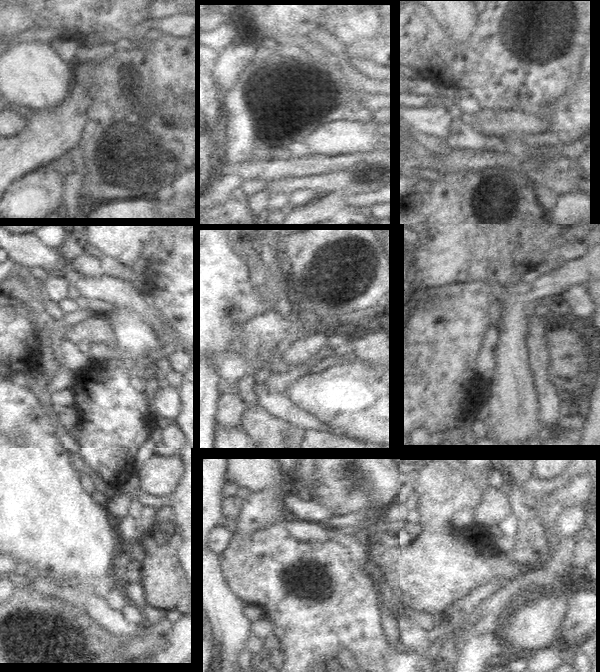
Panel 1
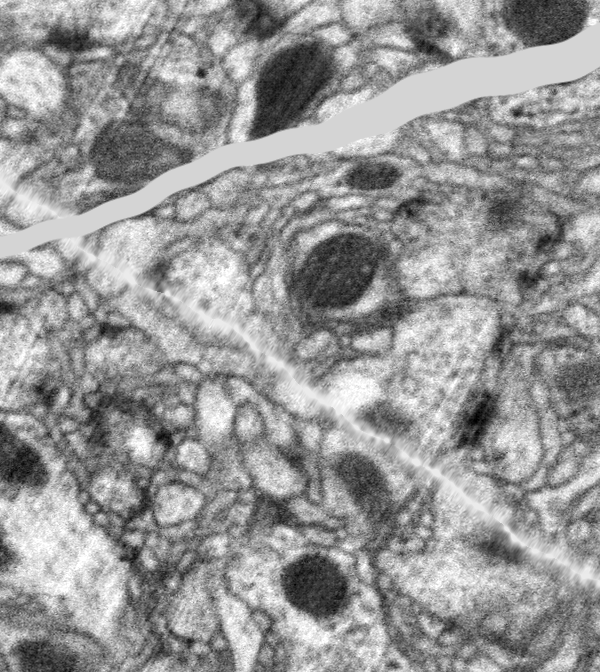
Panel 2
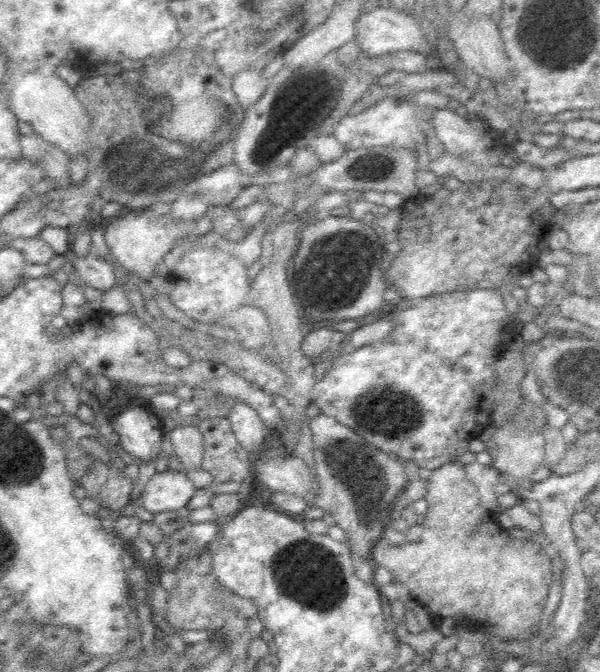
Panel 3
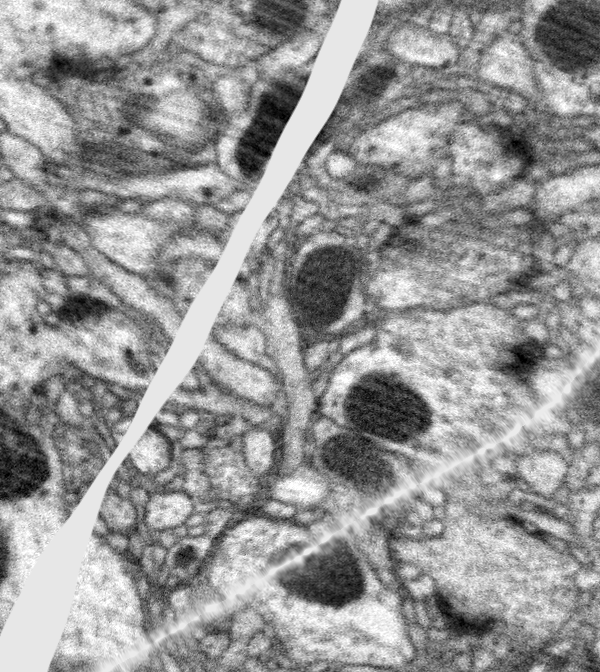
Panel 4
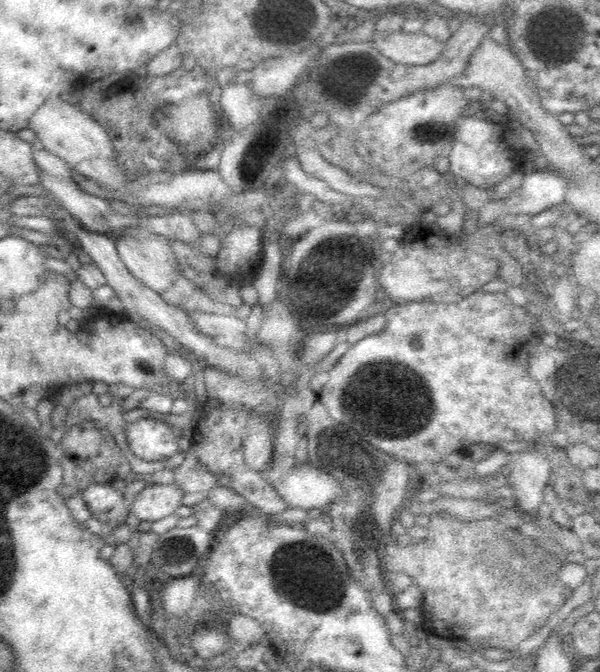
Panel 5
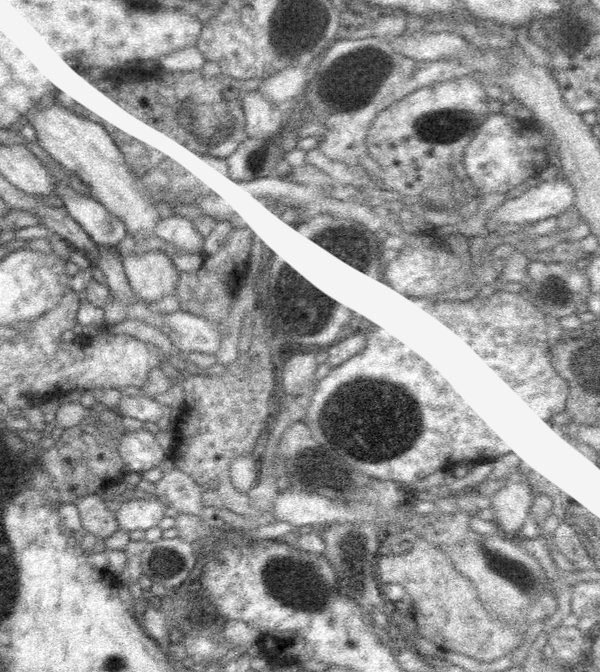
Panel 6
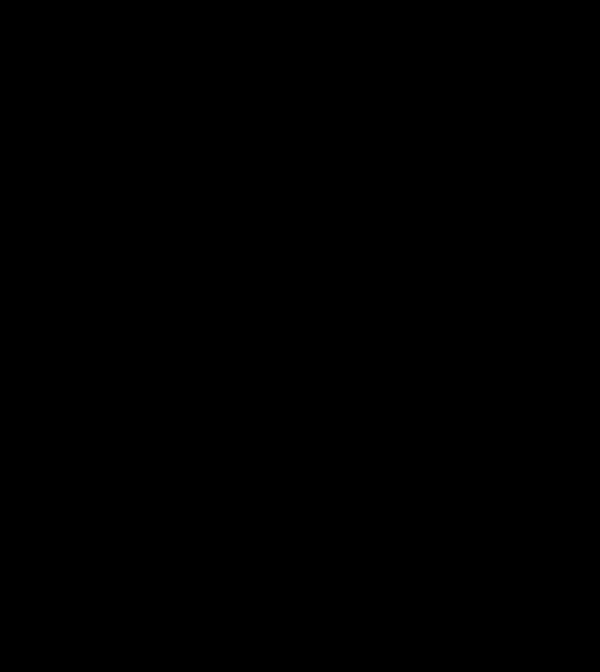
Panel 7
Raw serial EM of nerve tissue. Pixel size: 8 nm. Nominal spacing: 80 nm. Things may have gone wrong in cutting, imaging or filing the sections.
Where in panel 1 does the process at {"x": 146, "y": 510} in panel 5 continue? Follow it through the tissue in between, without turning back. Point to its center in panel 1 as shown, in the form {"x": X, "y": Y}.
{"x": 161, "y": 474}

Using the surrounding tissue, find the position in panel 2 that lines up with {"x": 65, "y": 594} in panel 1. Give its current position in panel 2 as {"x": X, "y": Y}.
{"x": 77, "y": 620}

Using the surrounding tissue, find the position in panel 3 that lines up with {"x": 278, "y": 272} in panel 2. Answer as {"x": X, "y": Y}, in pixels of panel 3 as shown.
{"x": 280, "y": 267}

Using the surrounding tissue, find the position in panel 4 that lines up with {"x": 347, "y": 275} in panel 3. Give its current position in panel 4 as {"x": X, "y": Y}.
{"x": 334, "y": 287}

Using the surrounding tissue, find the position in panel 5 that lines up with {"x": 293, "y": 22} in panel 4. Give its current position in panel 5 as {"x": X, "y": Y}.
{"x": 297, "y": 23}

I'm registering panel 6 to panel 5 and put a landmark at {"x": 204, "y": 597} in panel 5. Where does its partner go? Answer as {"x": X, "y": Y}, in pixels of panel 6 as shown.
{"x": 194, "y": 605}

